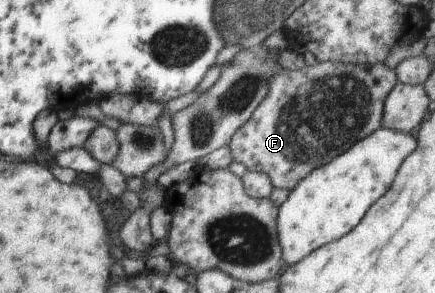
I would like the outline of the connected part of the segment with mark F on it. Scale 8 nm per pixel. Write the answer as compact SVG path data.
M342 61L317 62L314 66L293 71L291 81L287 83L287 71L280 69L269 80L269 91L265 99L257 106L251 117L234 134L230 134L228 146L232 159L245 165L247 171L265 172L275 188L290 192L306 175L315 168L328 164L339 153L353 147L363 137L371 135L382 127L384 103L393 86L398 82L395 69L377 64L346 64Z

